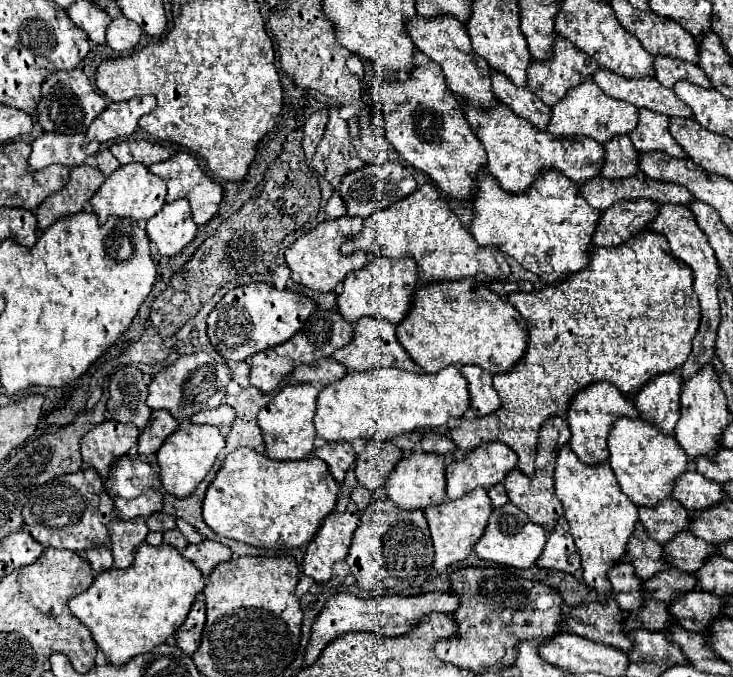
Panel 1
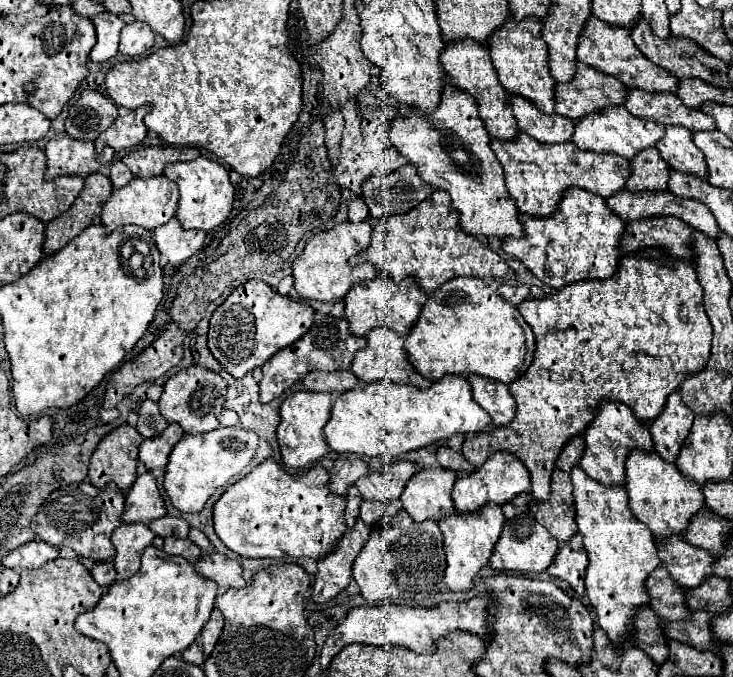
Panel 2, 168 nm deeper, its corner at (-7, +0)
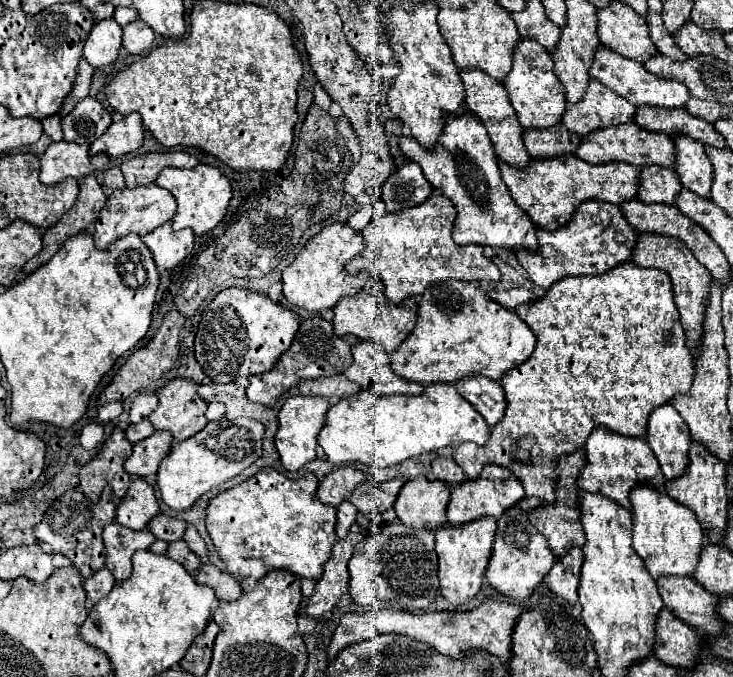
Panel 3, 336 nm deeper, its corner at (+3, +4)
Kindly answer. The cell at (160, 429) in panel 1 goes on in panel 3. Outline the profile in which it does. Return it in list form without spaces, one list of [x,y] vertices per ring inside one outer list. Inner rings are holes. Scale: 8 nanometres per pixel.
[[[153,432],[149,438],[133,444],[133,454],[125,462],[125,472],[145,478],[155,474],[161,460],[169,454],[173,446],[173,436],[165,432]]]

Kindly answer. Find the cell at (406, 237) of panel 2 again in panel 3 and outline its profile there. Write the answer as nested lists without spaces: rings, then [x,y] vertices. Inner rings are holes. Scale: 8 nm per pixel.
[[[433,194],[419,206],[373,218],[363,232],[365,250],[345,266],[347,272],[359,274],[361,270],[367,270],[373,276],[379,276],[385,284],[385,298],[393,304],[407,296],[419,296],[431,284],[441,280],[499,282],[499,270],[483,254],[481,246],[459,246],[453,242],[451,230],[455,214],[455,206],[449,202],[449,198],[443,194]]]

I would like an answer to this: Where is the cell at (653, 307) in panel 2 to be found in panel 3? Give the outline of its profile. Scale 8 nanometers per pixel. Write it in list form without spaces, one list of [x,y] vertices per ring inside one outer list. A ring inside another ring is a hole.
[[[625,262],[625,264],[619,264],[617,268],[601,274],[601,276],[567,276],[559,282],[555,282],[543,298],[539,298],[537,302],[531,302],[531,304],[521,304],[515,308],[515,312],[519,314],[521,320],[525,320],[525,324],[535,332],[537,336],[537,346],[533,350],[533,354],[529,356],[527,362],[523,362],[521,366],[509,370],[509,374],[505,374],[499,384],[503,386],[505,390],[505,400],[507,400],[507,410],[505,410],[505,416],[503,420],[491,428],[491,438],[485,446],[473,446],[471,442],[465,442],[461,446],[457,446],[455,450],[455,462],[463,468],[463,472],[467,474],[469,480],[475,480],[479,478],[481,474],[481,468],[487,466],[487,464],[497,464],[497,466],[503,466],[507,470],[511,470],[519,480],[521,484],[525,486],[525,492],[527,496],[535,496],[535,498],[541,498],[545,502],[555,502],[555,486],[557,486],[557,474],[555,474],[555,466],[557,466],[557,458],[561,454],[573,454],[575,450],[583,448],[585,440],[589,438],[591,430],[597,428],[597,426],[605,426],[607,430],[611,432],[617,432],[617,434],[623,434],[623,436],[645,436],[647,432],[647,418],[649,414],[657,408],[657,406],[663,406],[667,402],[673,402],[675,396],[679,394],[685,394],[689,392],[691,384],[693,384],[693,374],[695,374],[695,368],[693,368],[693,358],[685,346],[685,330],[681,328],[681,322],[679,322],[679,312],[675,308],[675,302],[673,302],[673,292],[671,292],[671,280],[669,276],[663,272],[663,270],[641,270],[639,266],[631,264],[631,262]]]

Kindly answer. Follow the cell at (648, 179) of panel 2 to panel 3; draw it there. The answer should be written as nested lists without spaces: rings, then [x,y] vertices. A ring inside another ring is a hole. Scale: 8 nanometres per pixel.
[[[649,166],[649,170],[641,170],[641,186],[637,198],[645,204],[675,206],[681,188],[683,186],[675,170],[661,170],[659,166]]]

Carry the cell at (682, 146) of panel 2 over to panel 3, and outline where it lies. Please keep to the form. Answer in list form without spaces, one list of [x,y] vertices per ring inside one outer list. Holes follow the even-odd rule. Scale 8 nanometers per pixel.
[[[675,138],[677,146],[677,174],[683,186],[701,198],[711,198],[713,164],[703,146],[689,142],[689,138]]]

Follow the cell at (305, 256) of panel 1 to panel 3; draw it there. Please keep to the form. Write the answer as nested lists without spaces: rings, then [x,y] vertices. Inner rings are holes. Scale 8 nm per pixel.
[[[331,224],[323,228],[305,244],[293,264],[283,272],[283,294],[287,302],[309,312],[321,312],[335,308],[343,296],[357,294],[367,284],[369,276],[349,276],[345,272],[345,264],[355,258],[363,250],[363,246],[363,234],[355,232],[347,224]]]

